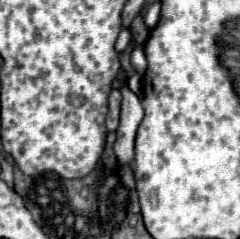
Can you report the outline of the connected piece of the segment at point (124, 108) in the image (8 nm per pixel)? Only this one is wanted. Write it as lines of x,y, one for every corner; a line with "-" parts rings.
121,82
121,94
123,94
123,104
121,104
121,122
117,128
117,142
115,142
115,154
119,156
121,164
131,164
133,150
135,150
135,134
137,128
143,120
143,106
139,98
129,90
127,82

